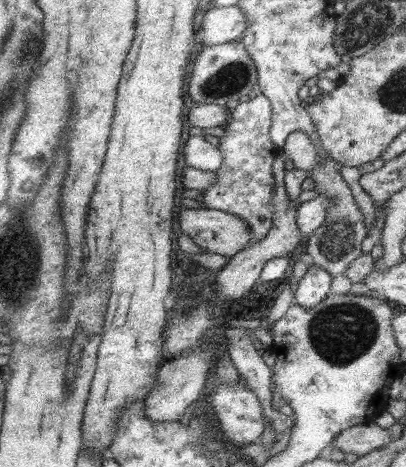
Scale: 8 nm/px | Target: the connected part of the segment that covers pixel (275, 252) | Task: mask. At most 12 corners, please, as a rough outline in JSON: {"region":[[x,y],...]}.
{"region":[[285,156],[276,178],[268,234],[215,271],[214,294],[242,298],[271,258],[290,257],[305,243],[288,205]]}

